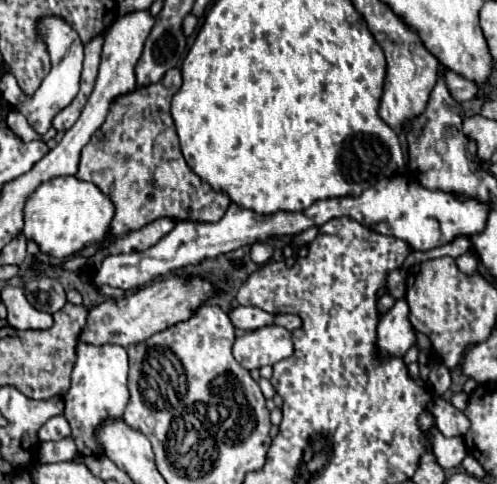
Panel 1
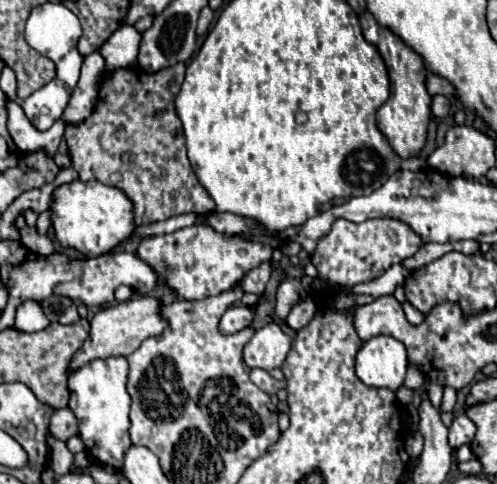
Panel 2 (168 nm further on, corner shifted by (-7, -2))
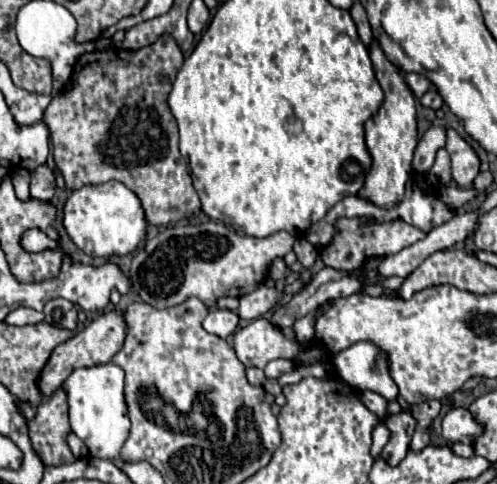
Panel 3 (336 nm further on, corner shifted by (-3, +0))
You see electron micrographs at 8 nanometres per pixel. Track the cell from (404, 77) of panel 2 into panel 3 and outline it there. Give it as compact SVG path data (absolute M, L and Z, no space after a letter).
M378 40L370 44L370 58L374 64L376 78L384 90L384 102L380 110L364 124L366 128L366 146L372 156L372 170L364 182L364 188L358 192L362 198L372 200L376 206L390 208L404 198L406 180L412 174L412 154L418 144L418 126L416 126L416 100L406 84L402 72L384 56Z

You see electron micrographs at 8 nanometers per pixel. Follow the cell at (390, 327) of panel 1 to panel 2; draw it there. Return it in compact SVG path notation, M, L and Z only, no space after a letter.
M388 336L370 338L356 354L356 376L368 386L396 392L404 384L406 368L404 344Z

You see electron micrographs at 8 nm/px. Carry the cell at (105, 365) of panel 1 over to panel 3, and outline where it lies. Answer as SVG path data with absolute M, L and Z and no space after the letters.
M114 362L78 368L62 384L62 390L68 396L72 432L88 446L90 456L110 460L120 468L124 464L124 460L120 458L120 448L130 430L124 402L124 370Z

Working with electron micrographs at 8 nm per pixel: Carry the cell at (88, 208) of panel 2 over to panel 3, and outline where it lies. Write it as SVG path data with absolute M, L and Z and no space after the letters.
M106 182L96 186L84 186L74 190L64 204L64 220L62 220L70 240L88 256L122 256L142 242L146 234L144 210L140 206L138 196L128 190L122 182Z

